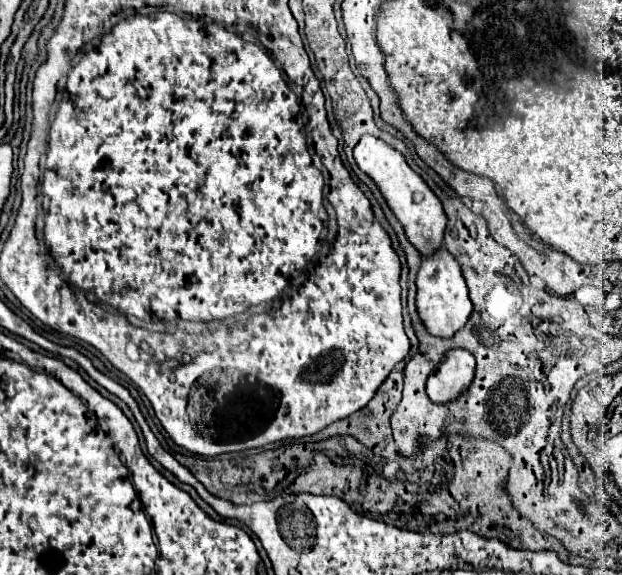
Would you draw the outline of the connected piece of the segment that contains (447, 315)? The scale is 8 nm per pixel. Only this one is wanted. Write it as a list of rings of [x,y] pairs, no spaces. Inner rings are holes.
[[[441,247],[435,255],[423,259],[421,269],[417,273],[417,313],[419,319],[423,321],[425,329],[429,335],[435,337],[451,337],[455,335],[455,331],[463,329],[471,311],[473,311],[473,303],[469,299],[469,291],[461,273],[461,265],[455,261],[455,257]]]

